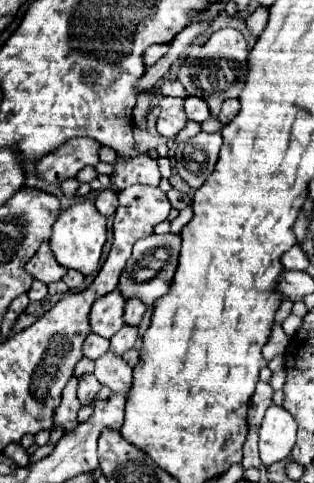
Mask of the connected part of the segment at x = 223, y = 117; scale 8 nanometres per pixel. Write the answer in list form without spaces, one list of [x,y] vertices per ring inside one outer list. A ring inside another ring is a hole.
[[[226,99],[222,105],[222,111],[218,115],[218,121],[222,125],[228,125],[238,115],[238,111],[240,111],[240,101],[238,99]]]

